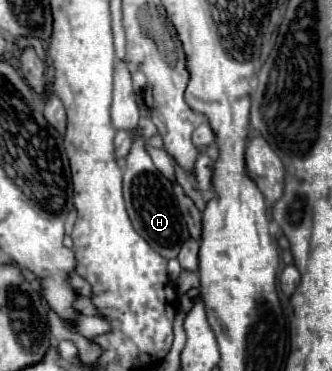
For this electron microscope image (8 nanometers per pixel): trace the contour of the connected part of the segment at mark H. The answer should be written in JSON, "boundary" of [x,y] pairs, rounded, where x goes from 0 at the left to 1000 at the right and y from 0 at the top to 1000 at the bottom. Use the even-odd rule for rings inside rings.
{"boundary":[[[410,369],[373,456],[373,547],[392,580],[404,617],[446,650],[446,660],[482,687],[518,698],[536,687],[548,655],[572,639],[542,558],[530,547],[530,526],[518,515],[518,493],[464,450],[452,418],[440,412],[434,369]]]}

